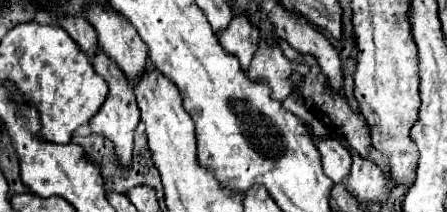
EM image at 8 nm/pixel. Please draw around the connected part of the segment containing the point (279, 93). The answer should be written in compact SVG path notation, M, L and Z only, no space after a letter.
M261 40L261 42L259 42L259 50L255 52L255 56L253 56L251 64L249 64L247 76L249 76L251 80L255 80L255 82L265 82L265 84L269 84L271 90L273 90L273 100L283 102L283 100L289 96L289 92L291 92L289 76L291 76L293 72L297 72L297 74L307 74L309 68L307 68L305 64L289 62L289 60L283 56L283 52L281 52L279 46L267 46L267 44Z

